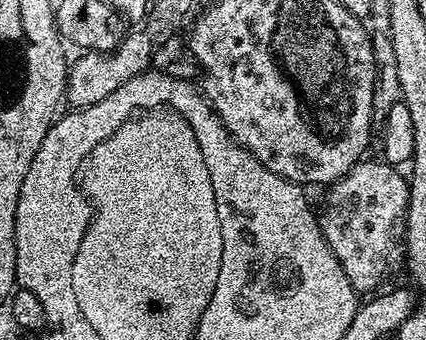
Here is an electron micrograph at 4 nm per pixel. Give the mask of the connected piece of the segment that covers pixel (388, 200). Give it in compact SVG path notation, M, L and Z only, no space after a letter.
M360 160L357 165L347 171L344 178L338 178L326 187L327 195L323 198L323 211L320 209L317 214L321 232L329 248L333 248L333 256L337 256L341 268L345 268L345 276L349 276L349 284L359 296L367 296L378 291L384 285L383 278L389 277L394 272L398 262L400 265L401 227L405 222L409 189L408 179L404 175L402 178L396 167L382 160L367 161Z

